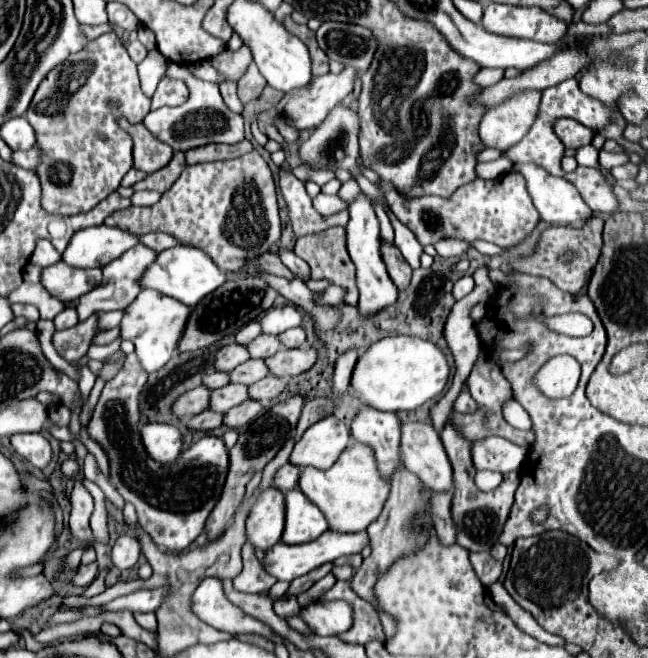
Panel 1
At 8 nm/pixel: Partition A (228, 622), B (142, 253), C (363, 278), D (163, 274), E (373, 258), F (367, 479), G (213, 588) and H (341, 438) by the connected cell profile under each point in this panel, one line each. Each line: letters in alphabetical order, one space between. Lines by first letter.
A G
B
C E
D
F
H

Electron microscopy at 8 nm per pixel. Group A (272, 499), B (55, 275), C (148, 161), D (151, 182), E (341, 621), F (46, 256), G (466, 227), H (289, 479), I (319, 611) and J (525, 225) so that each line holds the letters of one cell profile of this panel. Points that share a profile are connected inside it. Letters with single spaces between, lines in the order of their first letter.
A
B
C
D
E I
F
G J
H

